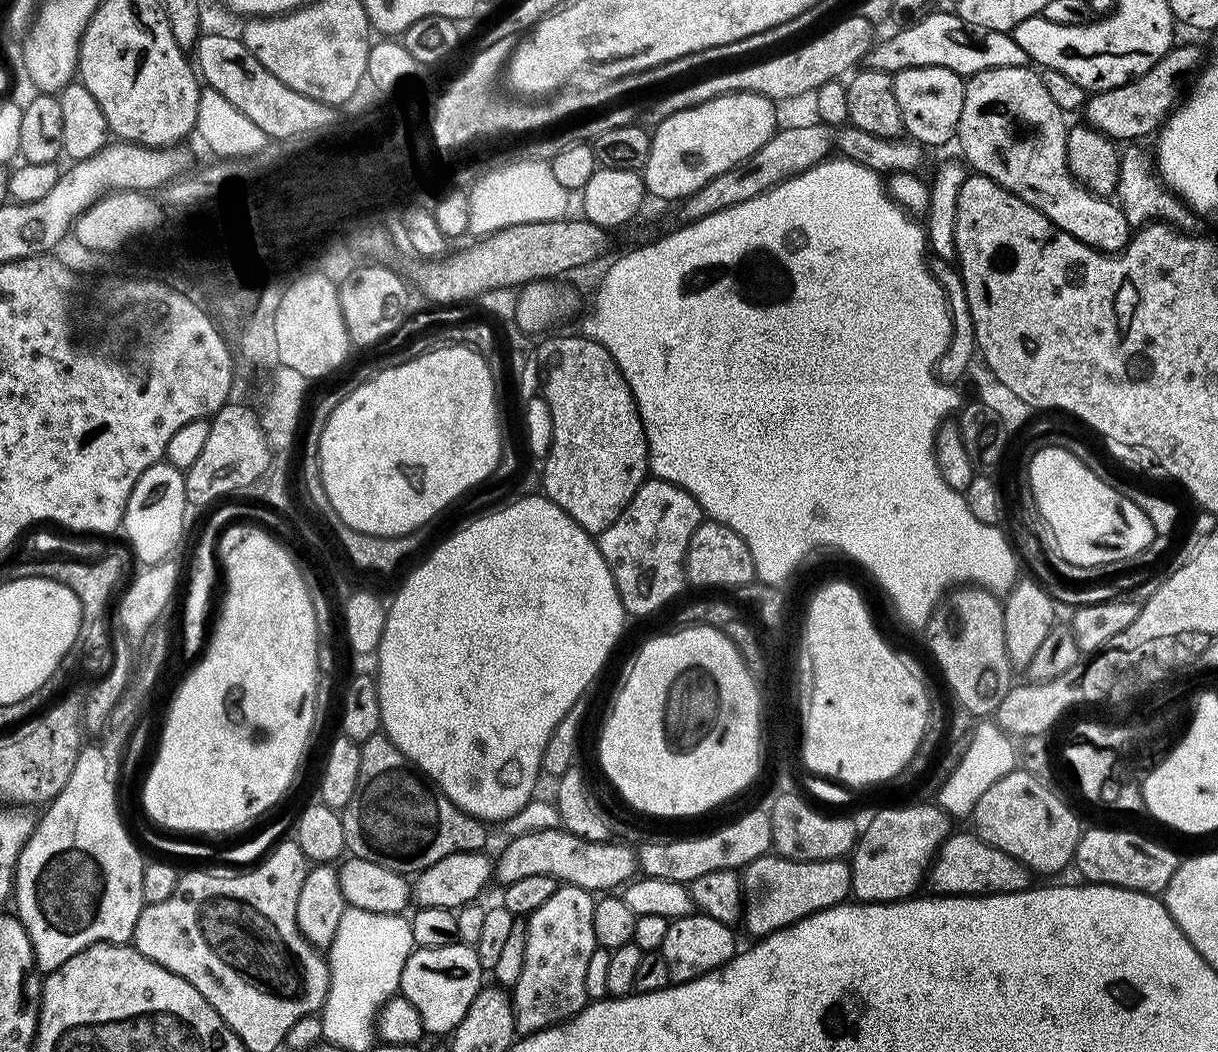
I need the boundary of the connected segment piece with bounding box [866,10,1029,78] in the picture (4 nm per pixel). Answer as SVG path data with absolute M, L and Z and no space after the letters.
M952 10L936 11L921 15L915 22L909 23L912 24L909 28L901 27L889 40L879 41L866 56L867 67L895 74L918 66L942 66L967 78L982 70L1022 68L1029 63L1026 50L1022 50L1009 33L970 26Z

